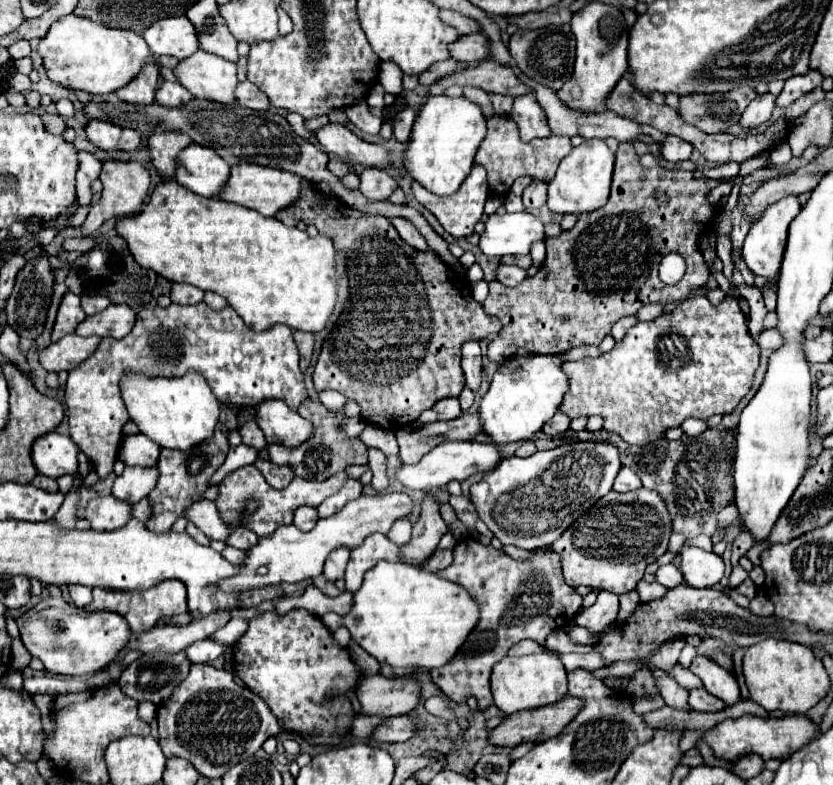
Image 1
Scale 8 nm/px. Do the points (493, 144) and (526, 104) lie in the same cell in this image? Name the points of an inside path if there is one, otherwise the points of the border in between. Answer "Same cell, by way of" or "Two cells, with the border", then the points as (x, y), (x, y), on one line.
Two cells, with the border (510, 115), (519, 127), (520, 139), (523, 142), (547, 138), (552, 133)

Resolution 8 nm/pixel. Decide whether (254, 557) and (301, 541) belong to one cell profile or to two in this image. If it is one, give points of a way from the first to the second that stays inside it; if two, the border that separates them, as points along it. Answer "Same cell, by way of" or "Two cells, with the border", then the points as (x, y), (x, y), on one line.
Same cell, by way of (289, 548)

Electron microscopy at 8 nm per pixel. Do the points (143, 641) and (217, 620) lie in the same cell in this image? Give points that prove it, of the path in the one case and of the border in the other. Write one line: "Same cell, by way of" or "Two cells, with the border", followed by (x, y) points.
Same cell, by way of (168, 643), (187, 633)

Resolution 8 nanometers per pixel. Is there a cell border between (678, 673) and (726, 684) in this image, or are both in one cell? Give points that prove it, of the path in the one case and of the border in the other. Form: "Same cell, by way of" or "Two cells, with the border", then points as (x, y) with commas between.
Two cells, with the border (689, 668), (691, 669), (691, 672), (695, 674), (695, 676), (698, 676), (701, 679), (703, 687)

